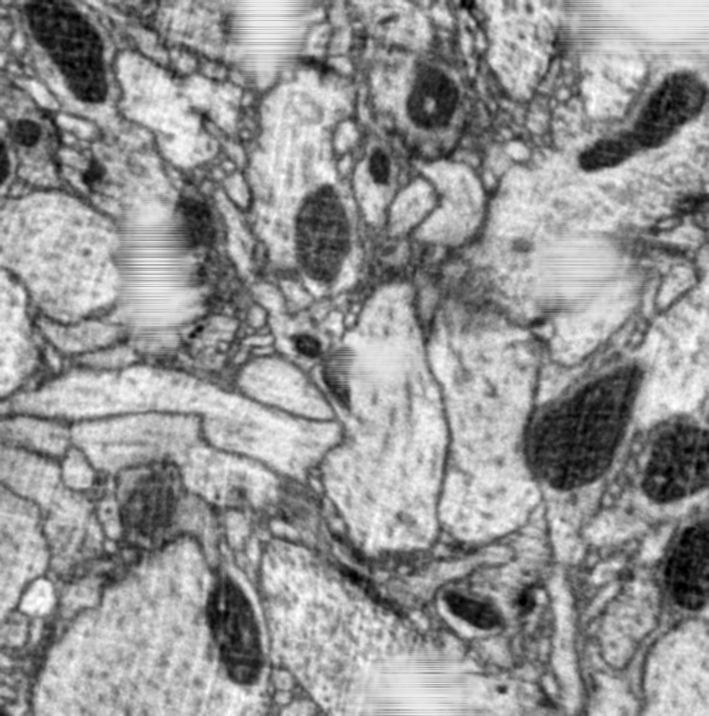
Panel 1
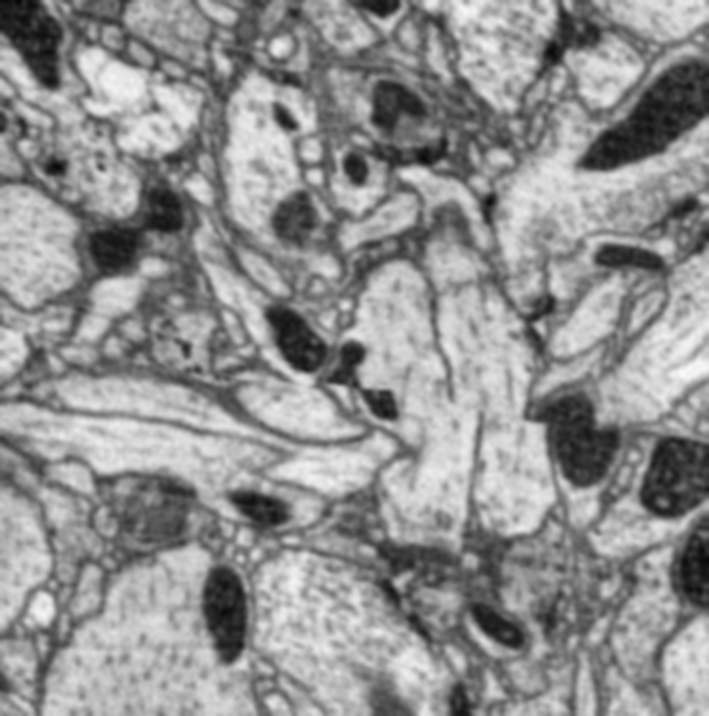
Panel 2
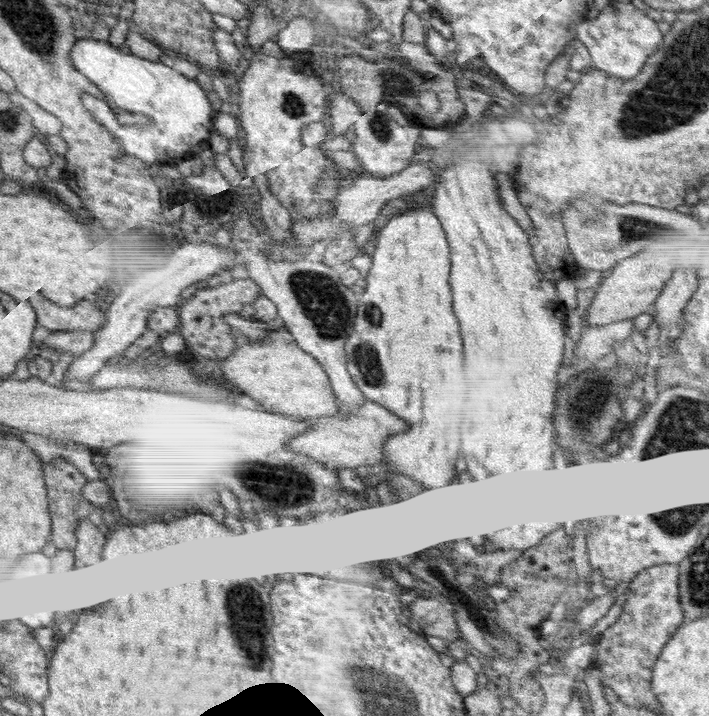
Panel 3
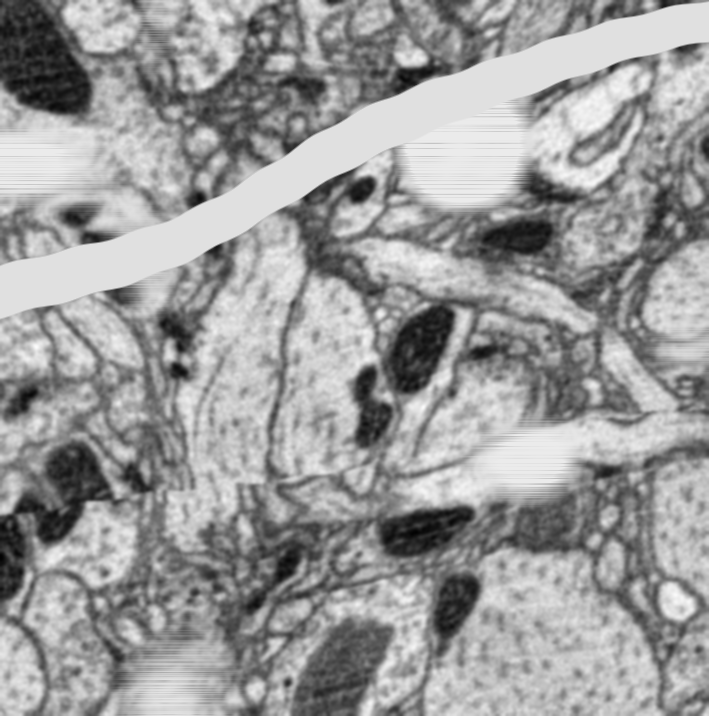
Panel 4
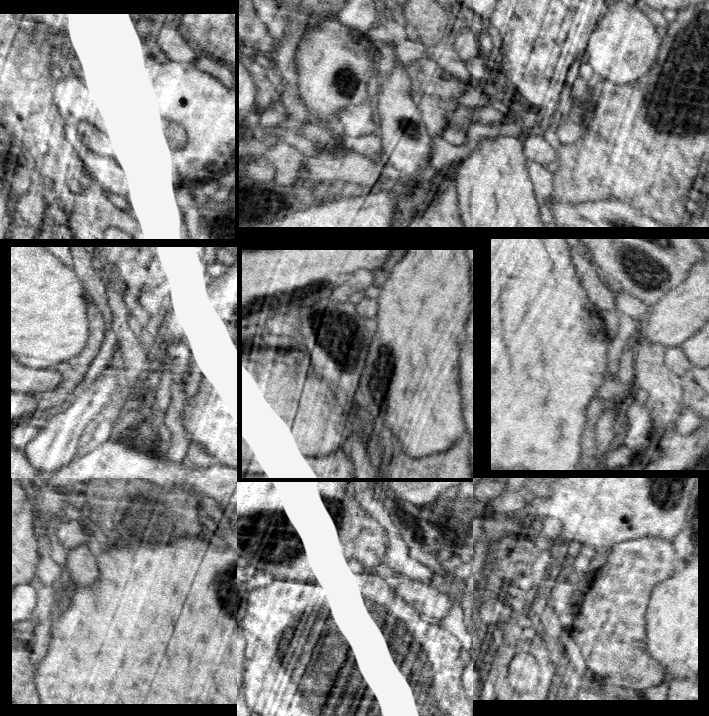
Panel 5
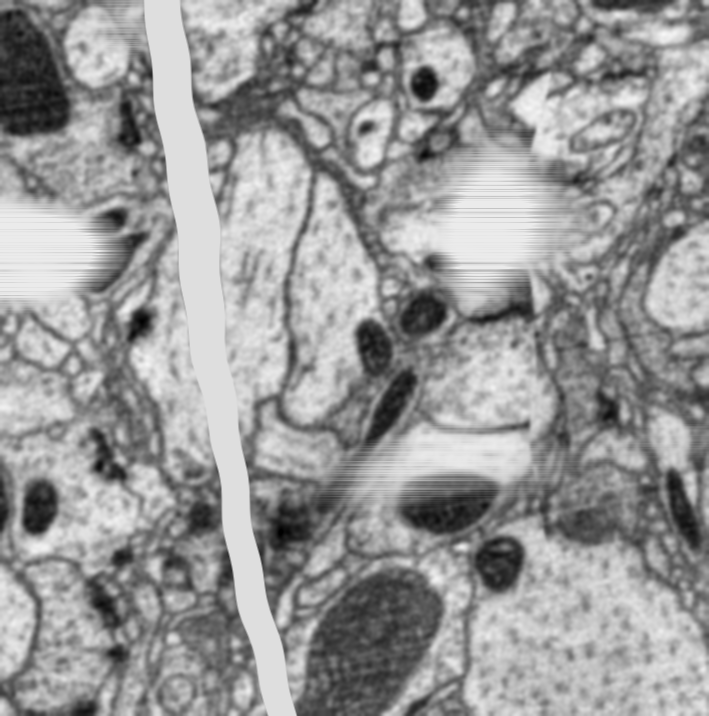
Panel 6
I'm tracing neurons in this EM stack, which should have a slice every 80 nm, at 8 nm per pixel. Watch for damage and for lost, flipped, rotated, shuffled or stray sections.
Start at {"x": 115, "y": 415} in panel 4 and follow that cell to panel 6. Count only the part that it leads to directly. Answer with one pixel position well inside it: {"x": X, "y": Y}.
{"x": 67, "y": 503}

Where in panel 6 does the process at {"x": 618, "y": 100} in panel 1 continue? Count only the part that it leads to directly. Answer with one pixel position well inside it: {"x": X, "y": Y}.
{"x": 96, "y": 53}

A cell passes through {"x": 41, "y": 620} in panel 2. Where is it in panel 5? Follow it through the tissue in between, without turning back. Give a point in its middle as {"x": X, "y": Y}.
{"x": 19, "y": 605}

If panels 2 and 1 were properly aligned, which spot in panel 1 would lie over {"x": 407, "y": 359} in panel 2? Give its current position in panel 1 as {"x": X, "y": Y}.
{"x": 396, "y": 375}

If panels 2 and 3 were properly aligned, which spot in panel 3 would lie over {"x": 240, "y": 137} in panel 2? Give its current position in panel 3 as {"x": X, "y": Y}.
{"x": 251, "y": 127}

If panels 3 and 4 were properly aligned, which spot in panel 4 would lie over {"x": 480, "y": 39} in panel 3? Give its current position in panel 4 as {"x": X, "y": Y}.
{"x": 219, "y": 26}

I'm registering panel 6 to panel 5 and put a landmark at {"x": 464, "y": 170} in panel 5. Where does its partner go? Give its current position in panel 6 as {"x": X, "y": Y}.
{"x": 307, "y": 174}

